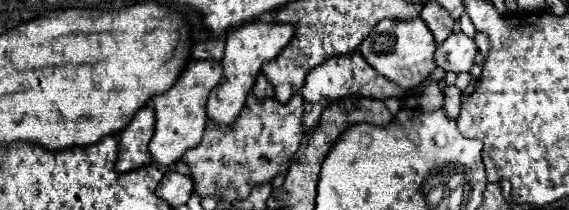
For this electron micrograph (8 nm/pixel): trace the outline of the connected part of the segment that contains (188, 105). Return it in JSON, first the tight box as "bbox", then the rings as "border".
{"bbox":[150,60,224,164],"border":[[[190,60],[176,84],[168,92],[154,96],[150,104],[156,112],[156,130],[150,140],[150,154],[156,164],[176,164],[188,148],[202,140],[206,128],[206,100],[210,90],[220,82],[222,72],[224,70],[218,60]]]}

